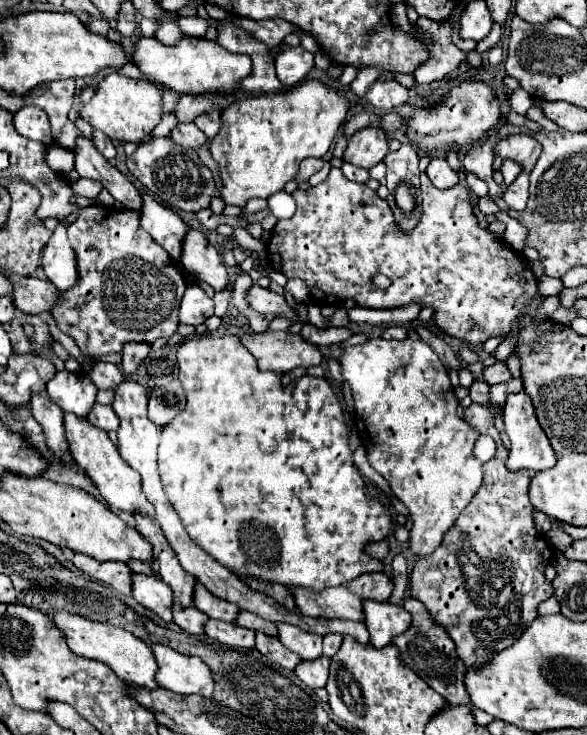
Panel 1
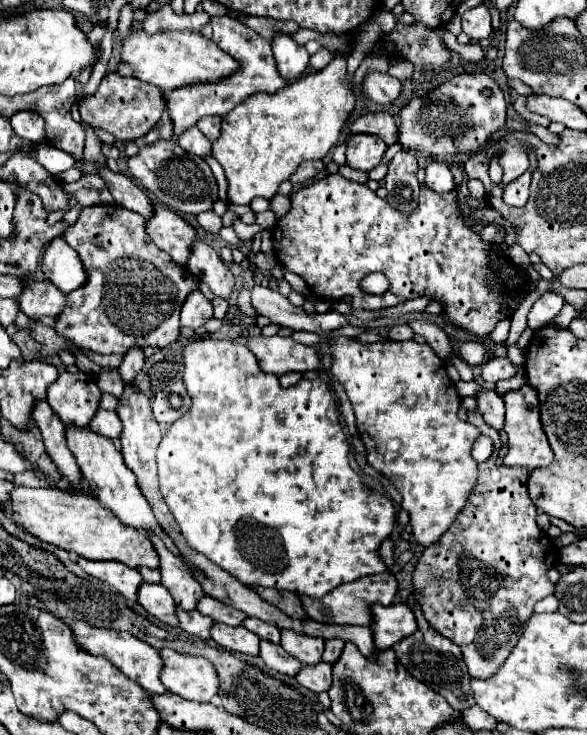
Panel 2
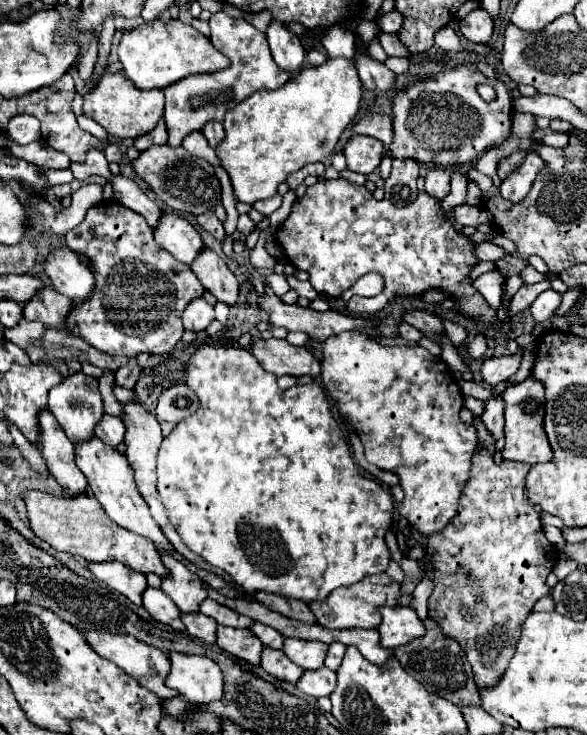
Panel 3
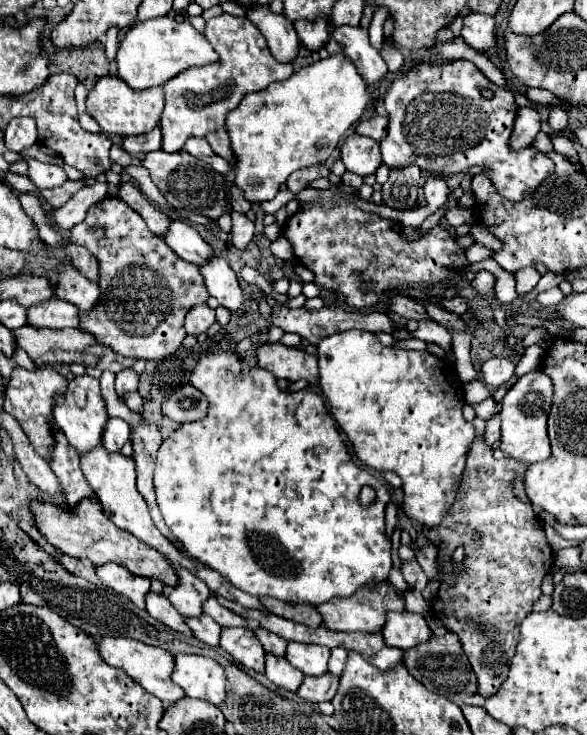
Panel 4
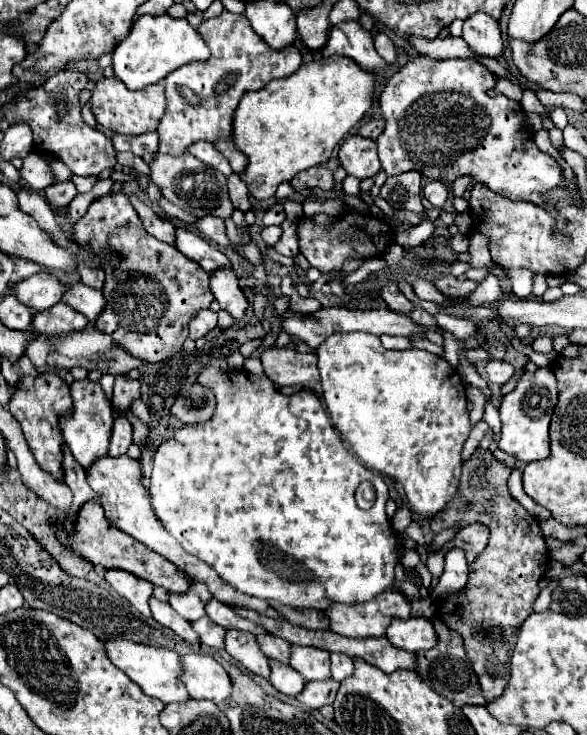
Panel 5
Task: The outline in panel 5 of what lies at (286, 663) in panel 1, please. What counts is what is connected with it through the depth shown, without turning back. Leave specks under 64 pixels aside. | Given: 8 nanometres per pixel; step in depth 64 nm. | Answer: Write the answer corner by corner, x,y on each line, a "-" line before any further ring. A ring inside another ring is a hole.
270,662
270,668
272,668
272,674
270,674
270,684
286,694
286,696
298,696
304,688
304,678
288,664
280,664
280,662

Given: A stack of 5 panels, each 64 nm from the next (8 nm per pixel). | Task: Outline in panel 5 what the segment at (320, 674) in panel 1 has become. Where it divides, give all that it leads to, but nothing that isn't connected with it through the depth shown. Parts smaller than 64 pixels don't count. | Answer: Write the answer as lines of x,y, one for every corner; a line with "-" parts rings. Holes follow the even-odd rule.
314,680
314,682
306,682
304,690
300,692
298,702
304,704
306,708
322,708
326,704
332,704
334,702
334,696
336,696
336,690
338,690
338,682
336,680

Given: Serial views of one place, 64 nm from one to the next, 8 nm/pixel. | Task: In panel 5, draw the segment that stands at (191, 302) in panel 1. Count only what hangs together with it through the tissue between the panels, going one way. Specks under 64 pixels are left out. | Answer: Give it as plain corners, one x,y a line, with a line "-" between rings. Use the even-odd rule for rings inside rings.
202,310
198,312
198,316
190,322
190,338
198,340
204,338
212,328
216,328
216,312
212,310

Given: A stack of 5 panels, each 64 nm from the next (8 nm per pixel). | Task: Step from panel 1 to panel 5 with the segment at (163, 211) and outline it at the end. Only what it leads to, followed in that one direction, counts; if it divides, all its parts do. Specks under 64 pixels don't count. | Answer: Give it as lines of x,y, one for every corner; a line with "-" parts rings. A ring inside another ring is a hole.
176,230
176,248
190,260
198,262
210,274
216,272
216,268
232,268
232,262
226,254
222,254
216,246
208,244
204,238
192,234
190,230

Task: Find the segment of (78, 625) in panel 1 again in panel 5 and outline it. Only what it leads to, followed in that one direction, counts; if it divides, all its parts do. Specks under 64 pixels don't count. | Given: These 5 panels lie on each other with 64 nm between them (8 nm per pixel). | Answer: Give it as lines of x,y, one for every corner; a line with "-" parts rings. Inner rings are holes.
112,640
106,642
106,652
110,656
110,660
124,670
148,696
154,696
158,700
162,700
164,704
172,704
172,702
188,702
188,690
184,688
184,684
180,684
180,672
184,672
180,668
180,656
174,650
166,650
166,648
152,648
146,644
136,644
130,640

